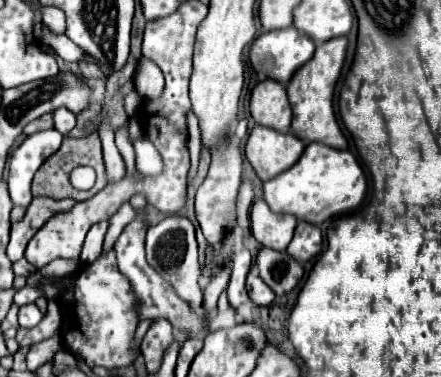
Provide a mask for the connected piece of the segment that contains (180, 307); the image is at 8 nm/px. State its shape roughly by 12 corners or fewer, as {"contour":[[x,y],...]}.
{"contour":[[144,208],[114,244],[138,298],[138,318],[168,318],[186,334],[206,320],[182,302],[144,258]]}

